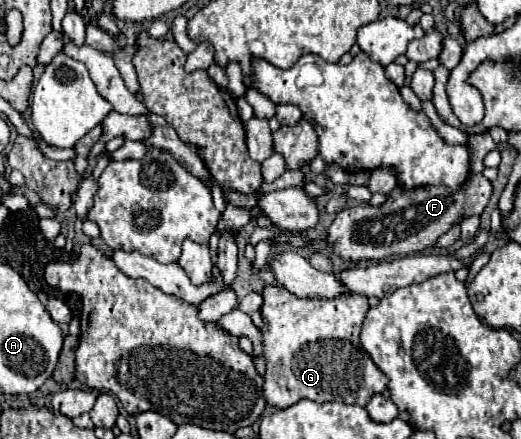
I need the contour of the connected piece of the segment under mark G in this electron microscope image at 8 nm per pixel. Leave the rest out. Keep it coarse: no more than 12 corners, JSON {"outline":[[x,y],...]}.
{"outline":[[265,287],[263,396],[367,405],[367,299]]}

